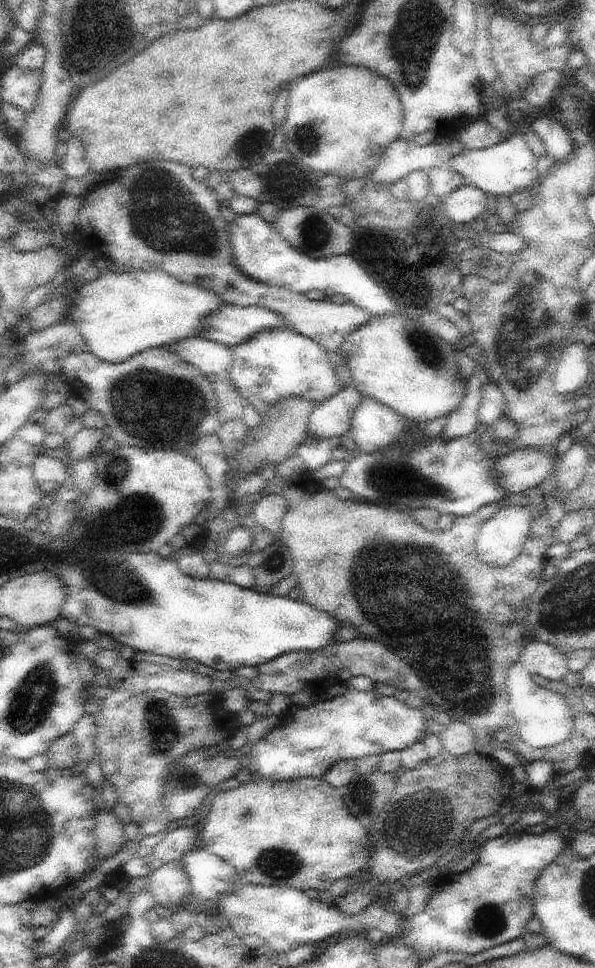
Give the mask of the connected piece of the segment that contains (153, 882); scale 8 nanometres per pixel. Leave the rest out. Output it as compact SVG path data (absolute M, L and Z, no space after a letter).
M182 858L166 862L160 868L153 867L150 874L150 890L155 904L177 909L182 899L191 893L190 876L182 866Z

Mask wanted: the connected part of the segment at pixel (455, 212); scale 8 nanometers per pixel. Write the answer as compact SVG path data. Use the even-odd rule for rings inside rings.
M461 185L444 200L446 214L460 226L481 218L488 211L490 196L476 186Z

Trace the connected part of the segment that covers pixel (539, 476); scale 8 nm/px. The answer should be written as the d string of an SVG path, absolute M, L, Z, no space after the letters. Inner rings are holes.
M522 448L506 456L498 457L498 464L494 466L494 474L498 474L498 484L502 486L502 490L506 490L509 494L525 493L528 488L539 487L554 472L556 458L558 458L557 454L550 454L550 452L546 454L536 448Z

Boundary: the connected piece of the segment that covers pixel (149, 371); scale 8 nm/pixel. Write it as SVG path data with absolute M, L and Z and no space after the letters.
M165 347L148 349L122 363L102 361L88 350L68 354L62 360L61 371L68 387L76 386L86 404L104 418L107 434L119 447L188 452L201 438L218 434L224 426L222 418L218 418L218 400L210 380L196 366L184 362L178 354L172 354Z

